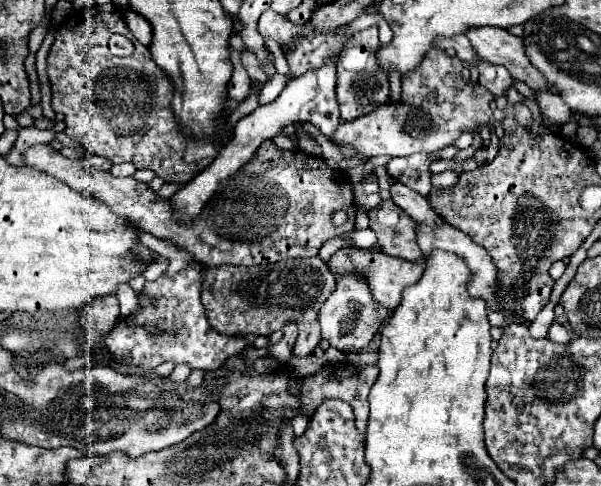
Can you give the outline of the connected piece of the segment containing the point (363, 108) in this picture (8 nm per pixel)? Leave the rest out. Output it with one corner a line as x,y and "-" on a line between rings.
377,26
369,27
364,32
354,34
354,38
348,42
348,46
340,52
338,64
336,64
336,98
340,104
340,116
342,120
354,120
362,114
372,112
378,104
388,102
390,86
388,76
378,68
378,60
374,60
376,50
379,48
379,30

